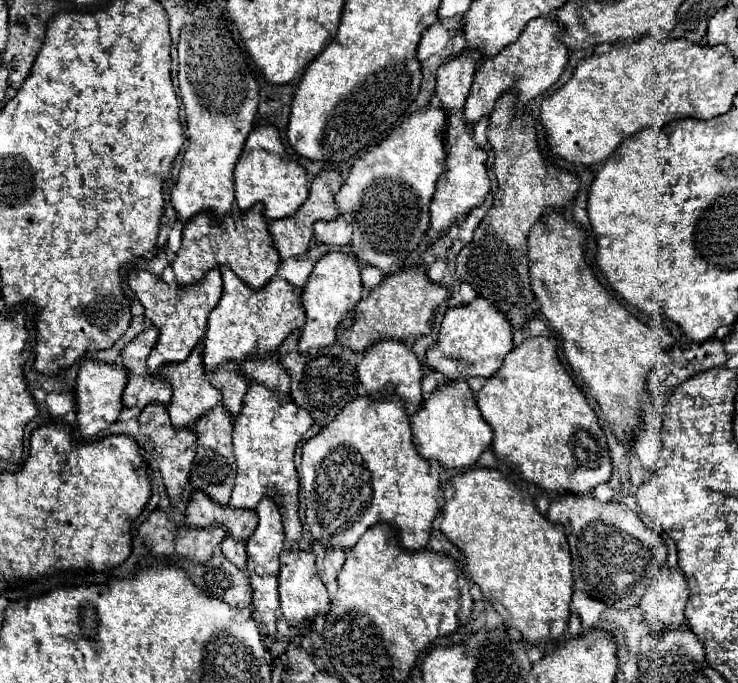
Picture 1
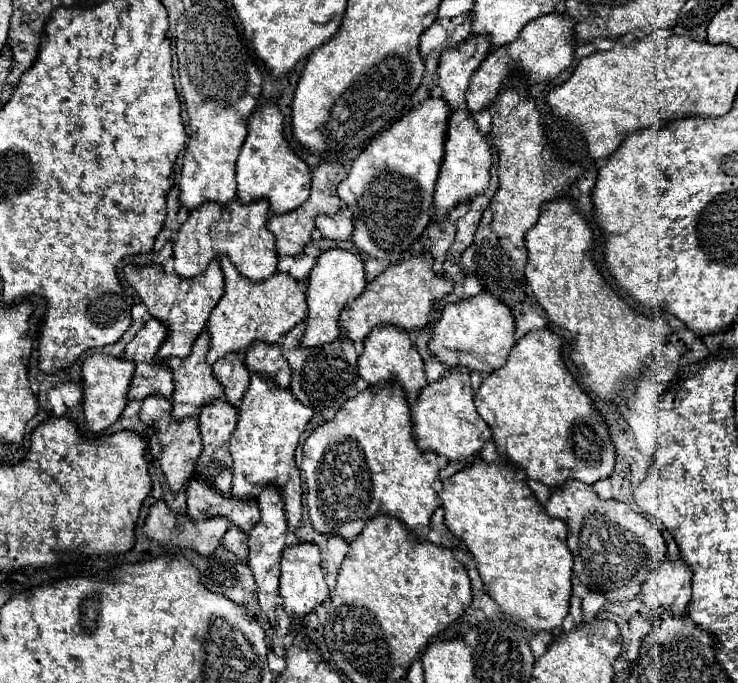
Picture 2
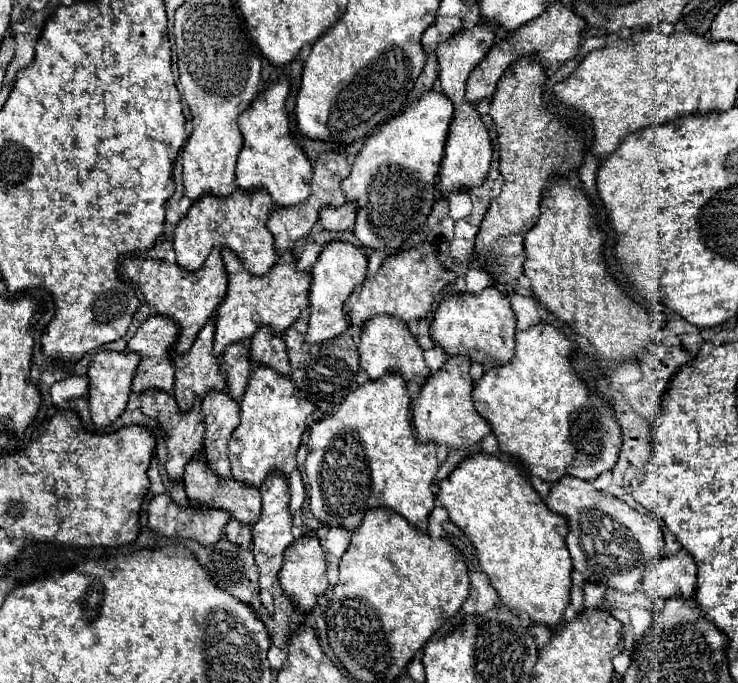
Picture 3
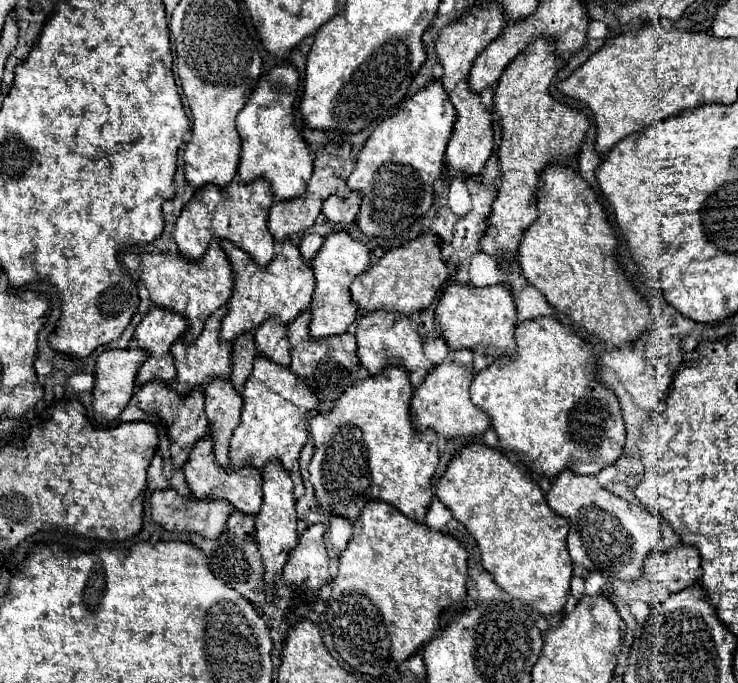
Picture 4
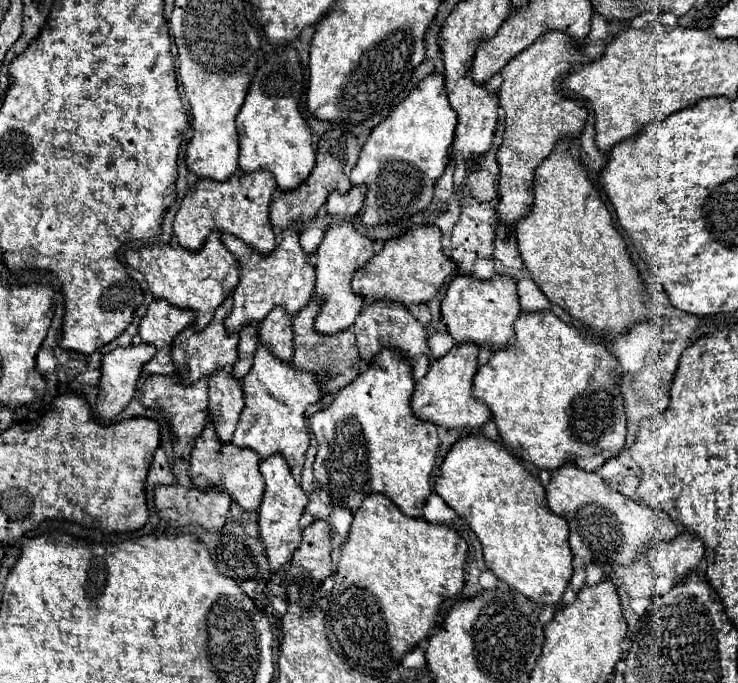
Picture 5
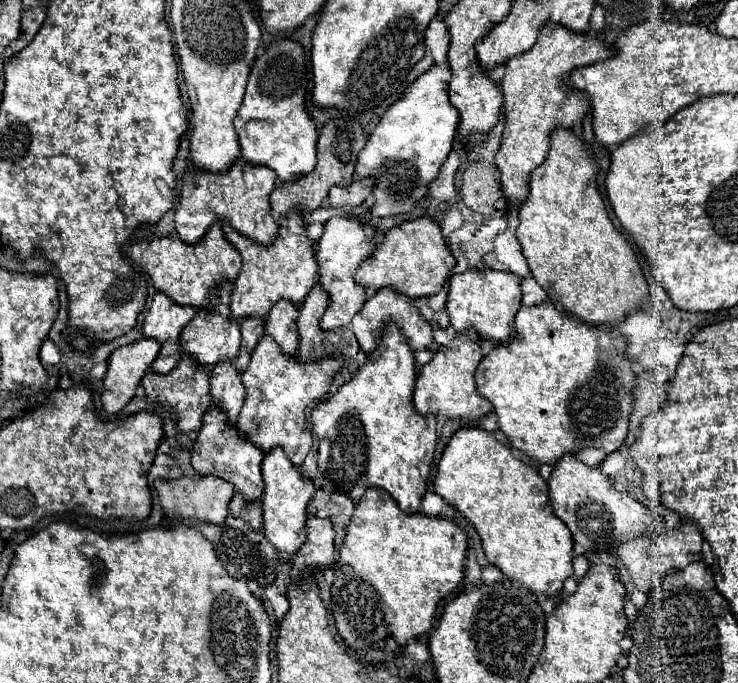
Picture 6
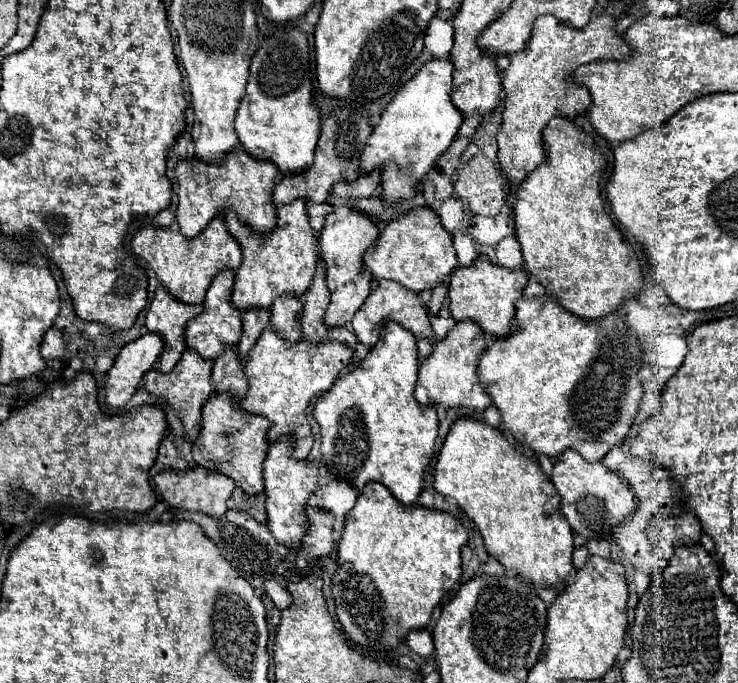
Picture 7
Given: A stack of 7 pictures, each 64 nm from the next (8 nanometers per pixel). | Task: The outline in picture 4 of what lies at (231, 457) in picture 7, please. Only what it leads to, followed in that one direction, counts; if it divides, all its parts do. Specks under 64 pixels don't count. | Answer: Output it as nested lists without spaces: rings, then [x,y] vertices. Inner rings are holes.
[[[210,436],[200,438],[194,444],[194,450],[184,464],[184,474],[188,480],[188,486],[196,498],[226,498],[234,508],[238,508],[244,514],[258,514],[262,504],[262,474],[260,470],[252,466],[244,466],[240,470],[224,468],[214,458],[214,440]]]

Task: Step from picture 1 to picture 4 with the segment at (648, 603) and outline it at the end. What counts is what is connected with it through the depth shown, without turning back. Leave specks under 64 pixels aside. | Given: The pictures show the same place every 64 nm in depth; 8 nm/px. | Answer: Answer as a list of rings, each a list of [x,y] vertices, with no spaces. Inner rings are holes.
[[[678,542],[664,552],[654,550],[652,556],[648,558],[648,572],[646,574],[652,582],[662,582],[668,588],[668,592],[680,592],[680,590],[692,586],[692,582],[696,582],[696,570],[698,568],[700,568],[698,548],[684,544],[684,542]]]

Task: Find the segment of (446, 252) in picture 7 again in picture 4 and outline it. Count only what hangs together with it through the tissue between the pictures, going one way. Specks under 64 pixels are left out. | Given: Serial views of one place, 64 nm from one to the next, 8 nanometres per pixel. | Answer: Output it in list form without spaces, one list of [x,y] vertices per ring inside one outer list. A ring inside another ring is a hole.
[[[420,234],[418,238],[410,240],[404,246],[390,248],[376,264],[366,268],[362,274],[354,278],[350,284],[352,300],[358,304],[360,314],[372,312],[372,310],[390,310],[400,314],[414,314],[424,308],[428,308],[438,290],[446,280],[450,280],[456,274],[456,268],[452,268],[448,262],[440,256],[440,240],[436,234]]]

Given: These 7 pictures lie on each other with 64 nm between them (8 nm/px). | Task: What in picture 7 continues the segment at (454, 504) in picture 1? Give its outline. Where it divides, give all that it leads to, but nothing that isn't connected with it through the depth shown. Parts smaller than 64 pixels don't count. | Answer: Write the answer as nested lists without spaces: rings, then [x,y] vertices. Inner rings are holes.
[[[458,418],[444,440],[436,468],[434,490],[454,496],[458,506],[478,526],[486,552],[504,568],[528,576],[540,586],[560,586],[573,569],[574,538],[560,512],[560,494],[540,464],[522,454],[498,428],[478,418]]]

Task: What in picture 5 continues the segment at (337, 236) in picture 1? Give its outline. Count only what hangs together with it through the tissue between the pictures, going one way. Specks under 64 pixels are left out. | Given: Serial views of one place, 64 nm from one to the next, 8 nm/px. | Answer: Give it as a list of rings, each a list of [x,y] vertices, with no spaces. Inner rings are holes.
[[[366,184],[352,186],[346,194],[340,194],[334,190],[334,192],[330,192],[330,196],[326,200],[326,212],[332,216],[338,216],[338,218],[350,218],[350,216],[358,214],[358,210],[362,208],[366,192],[368,192]]]

